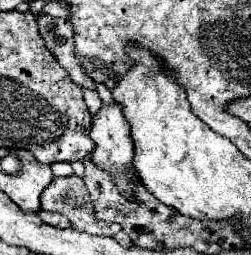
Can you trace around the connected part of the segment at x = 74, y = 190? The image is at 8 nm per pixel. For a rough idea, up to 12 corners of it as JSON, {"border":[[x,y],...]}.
{"border":[[53,177],[41,209],[67,215],[71,227],[115,235],[119,225],[95,219],[83,179]]}

